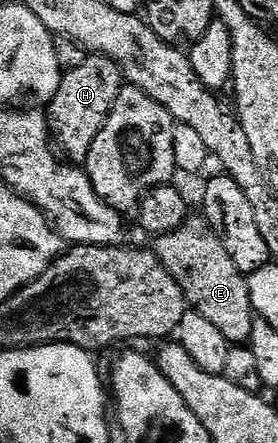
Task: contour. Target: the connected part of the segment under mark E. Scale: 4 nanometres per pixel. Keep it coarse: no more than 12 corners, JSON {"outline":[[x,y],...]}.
{"outline":[[199,214],[154,243],[188,305],[232,346],[257,319],[247,276]]}

